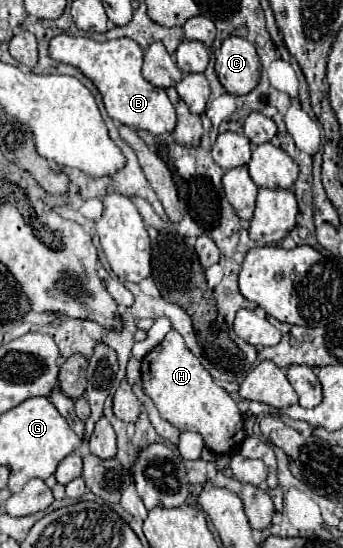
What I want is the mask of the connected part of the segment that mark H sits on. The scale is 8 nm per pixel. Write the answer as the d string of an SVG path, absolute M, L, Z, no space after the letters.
M170 331L142 359L142 389L156 403L160 415L180 431L196 431L204 437L210 451L218 455L230 453L246 439L244 417L234 399L212 381L212 375L202 367L198 357L190 353L180 333Z

